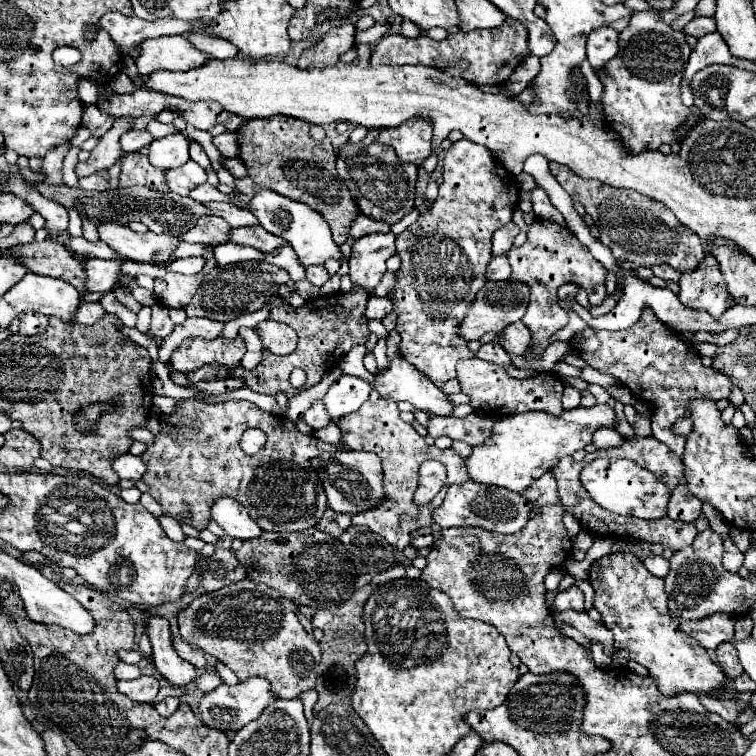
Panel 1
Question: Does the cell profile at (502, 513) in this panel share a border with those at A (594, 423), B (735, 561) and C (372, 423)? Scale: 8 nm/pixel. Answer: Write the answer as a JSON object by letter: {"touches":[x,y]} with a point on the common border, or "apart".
{"A":{"touches":[496,486]},"B":"apart","C":{"touches":[444,498]}}

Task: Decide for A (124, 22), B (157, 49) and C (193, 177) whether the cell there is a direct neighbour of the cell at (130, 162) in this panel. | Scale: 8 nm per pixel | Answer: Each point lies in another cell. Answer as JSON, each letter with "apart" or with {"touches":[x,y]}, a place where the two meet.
{"A":"apart","B":"apart","C":{"touches":[165,182]}}

